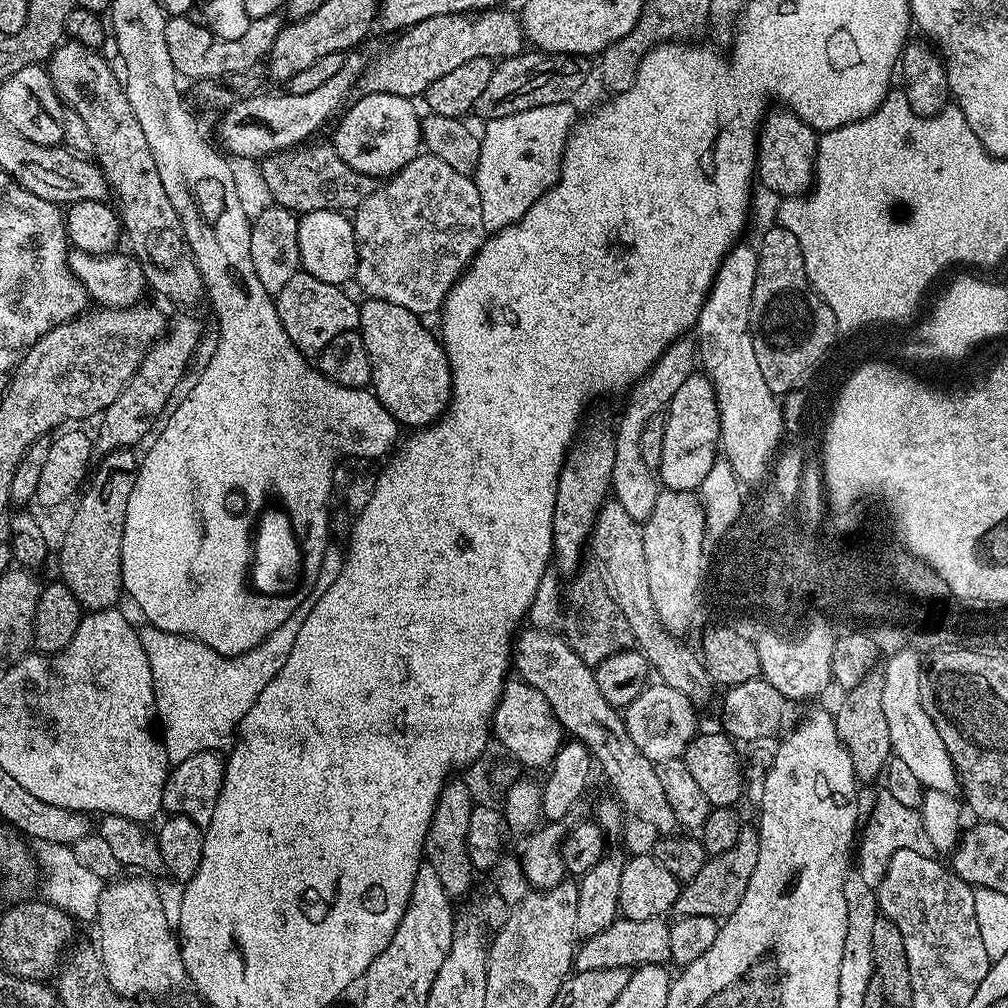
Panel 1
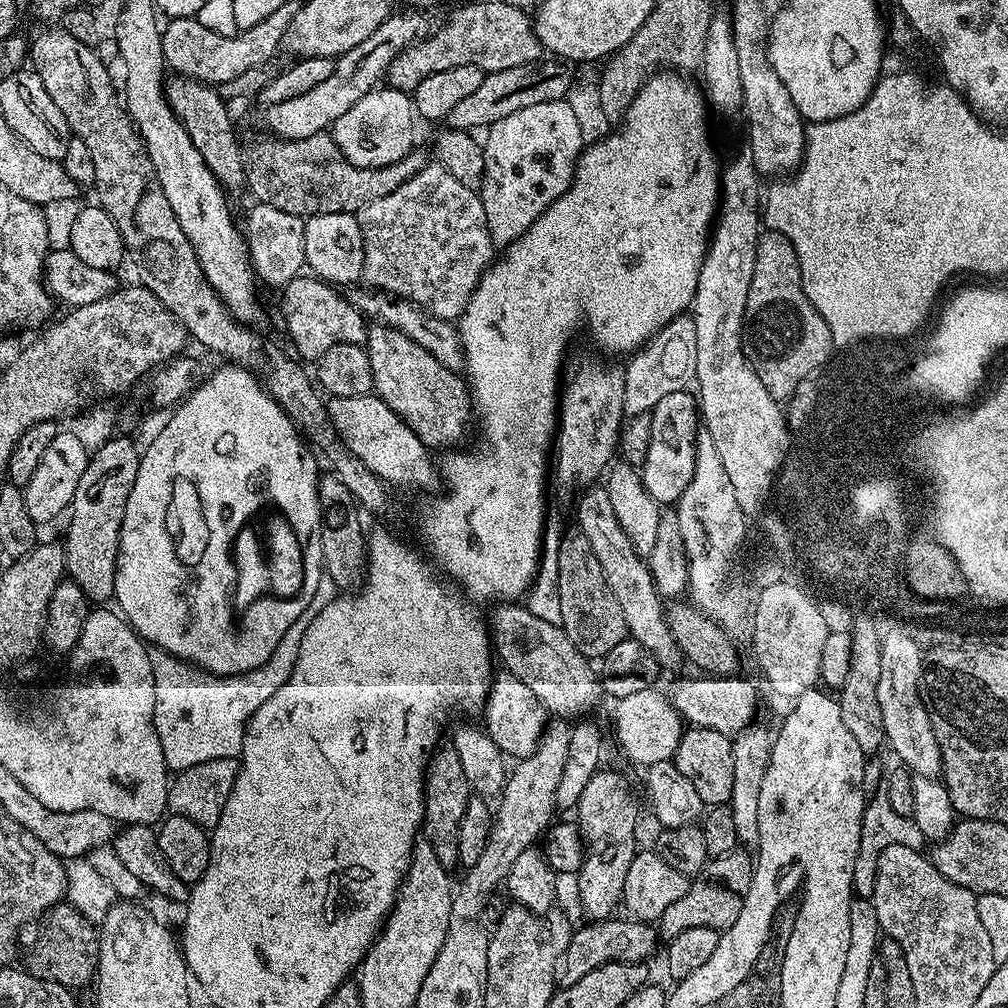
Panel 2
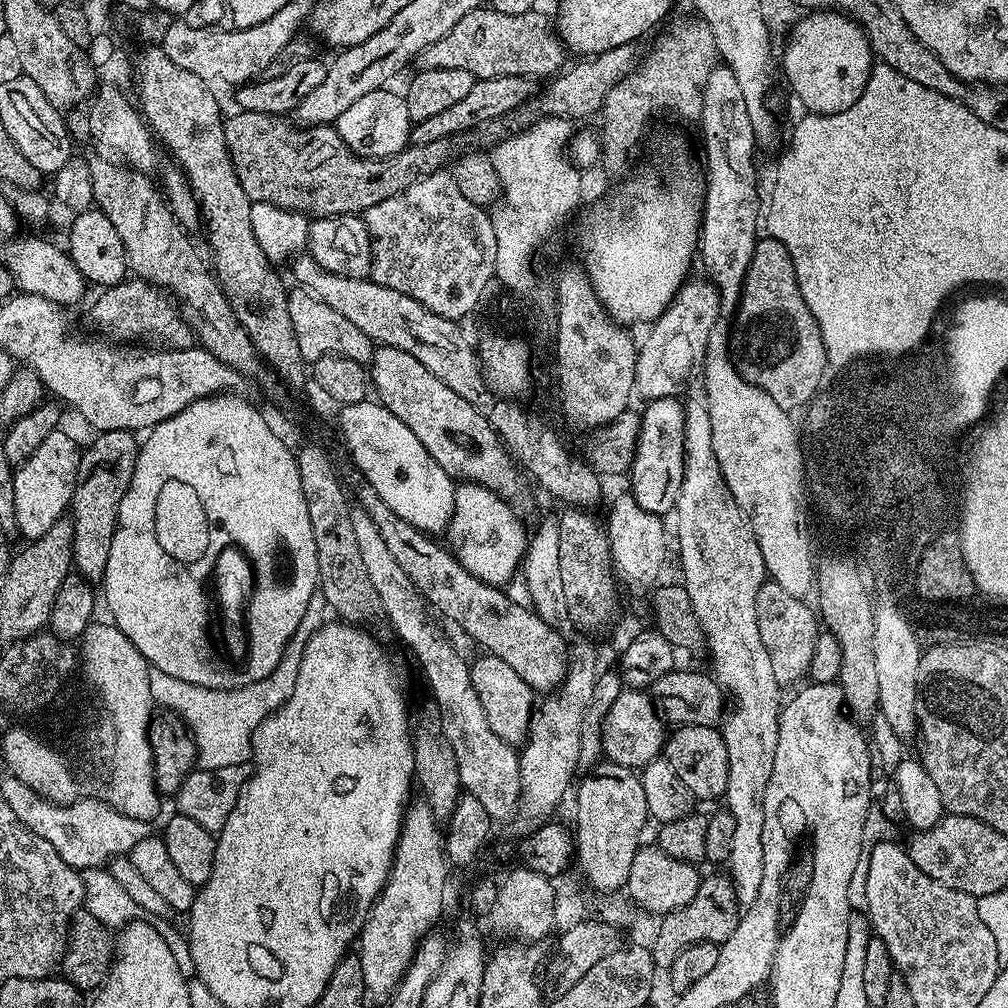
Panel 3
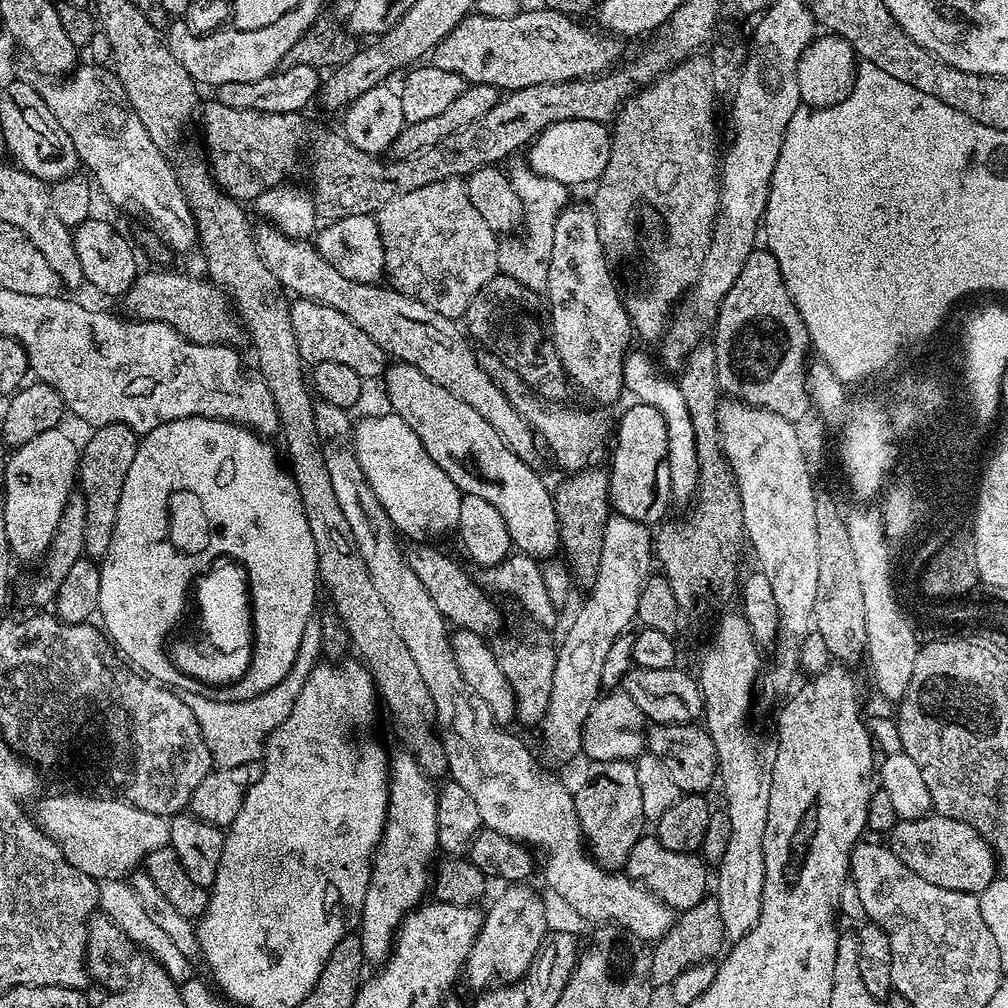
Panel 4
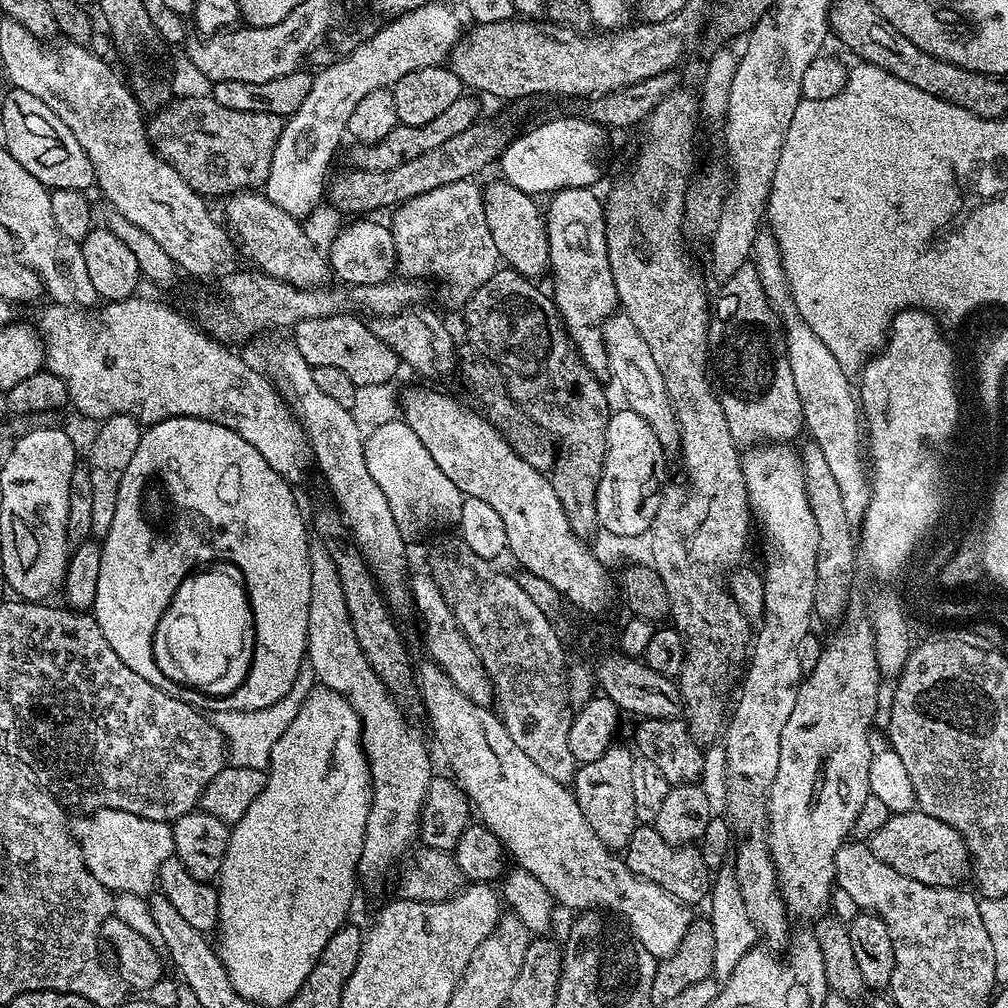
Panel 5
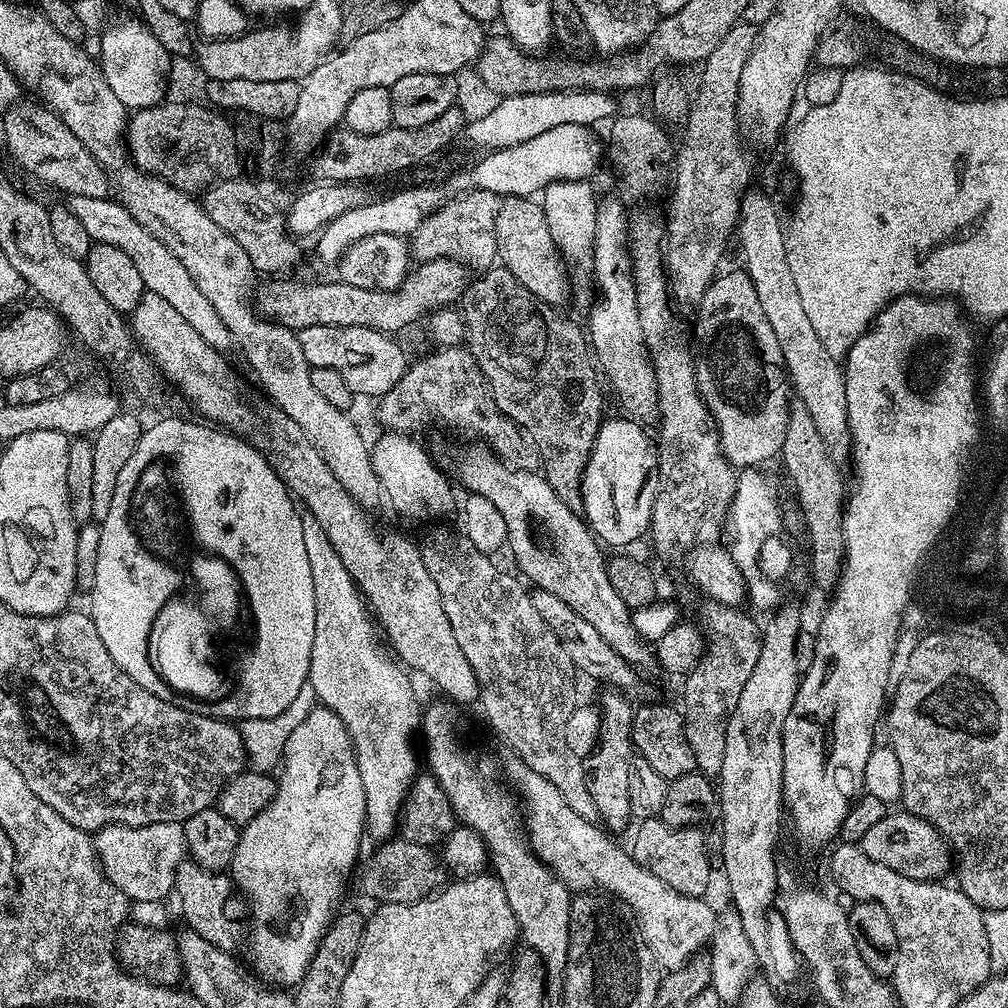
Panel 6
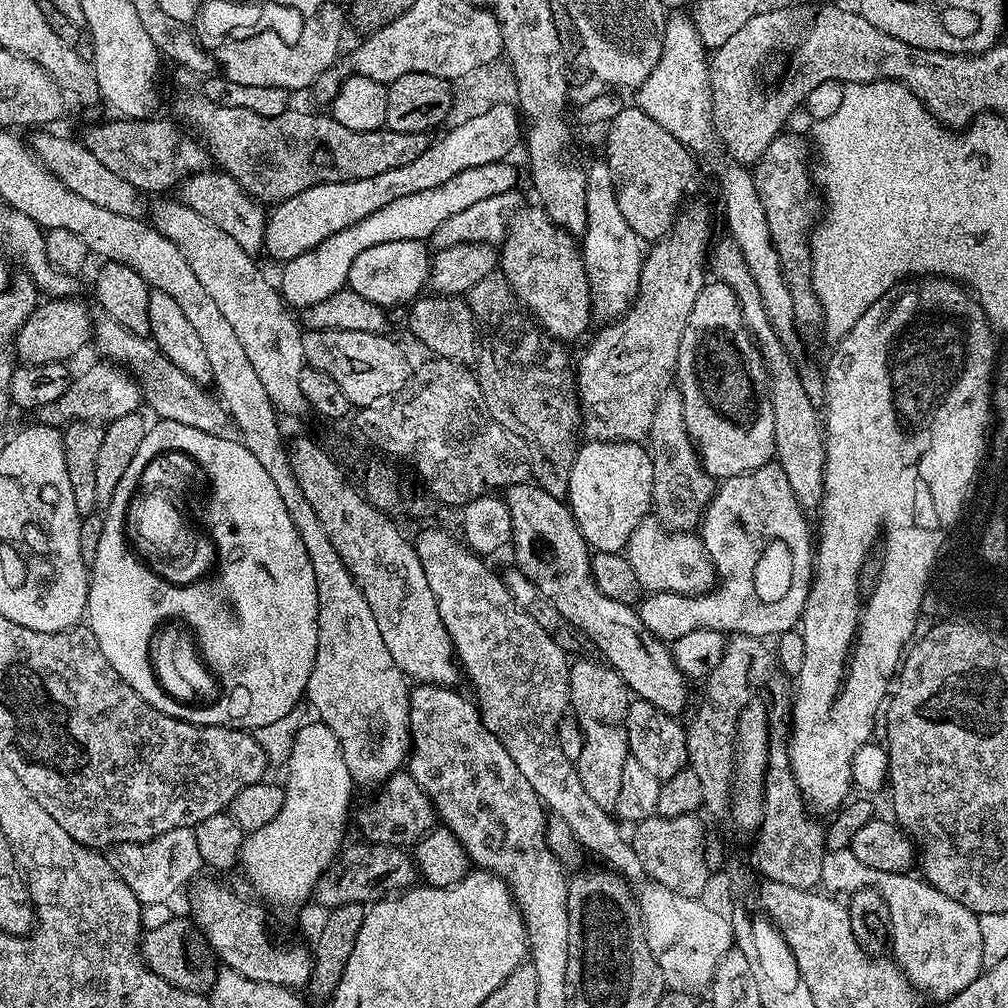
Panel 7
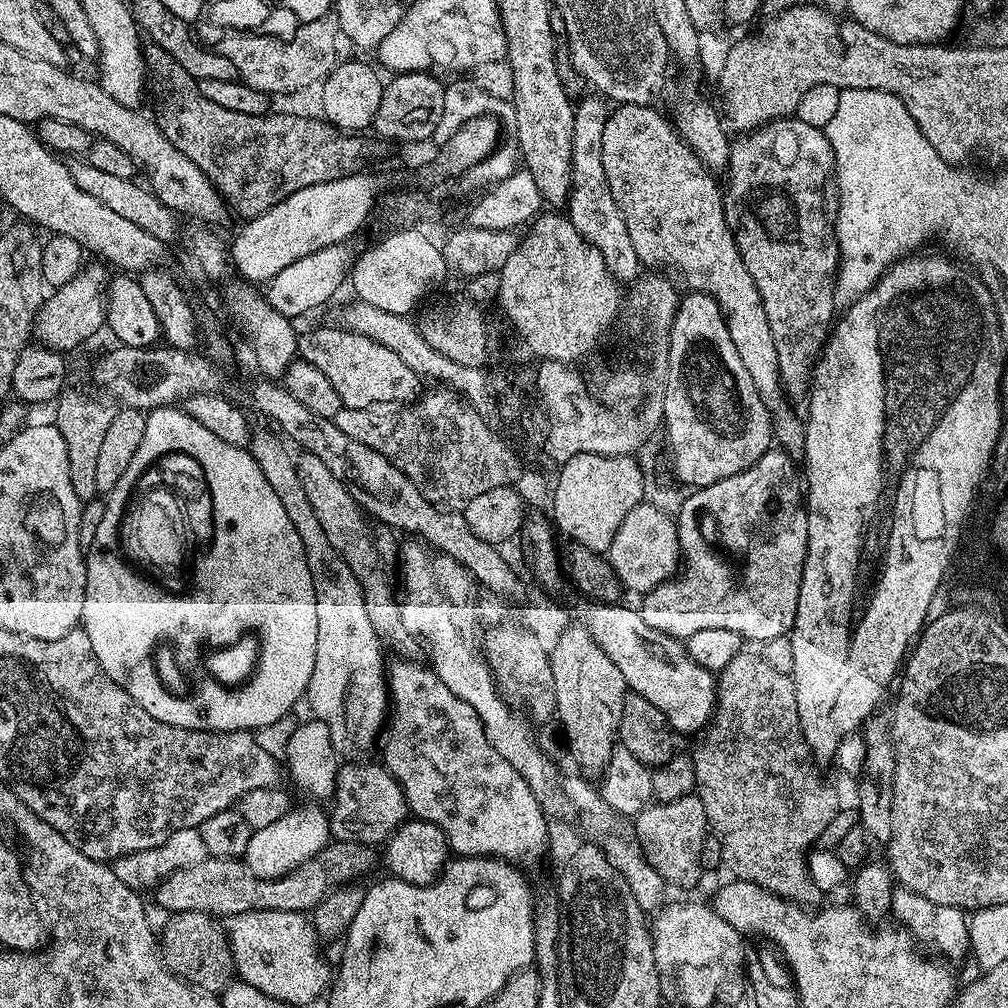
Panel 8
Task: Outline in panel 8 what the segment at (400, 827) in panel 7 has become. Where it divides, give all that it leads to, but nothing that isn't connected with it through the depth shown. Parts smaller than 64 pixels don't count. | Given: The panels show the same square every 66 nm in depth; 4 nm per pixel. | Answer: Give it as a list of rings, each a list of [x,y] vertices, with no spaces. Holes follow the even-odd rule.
[[[344,762],[339,765],[336,774],[336,788],[330,797],[330,832],[337,841],[369,846],[383,845],[392,833],[409,819],[408,803],[402,786],[388,773],[388,769],[373,762]]]

